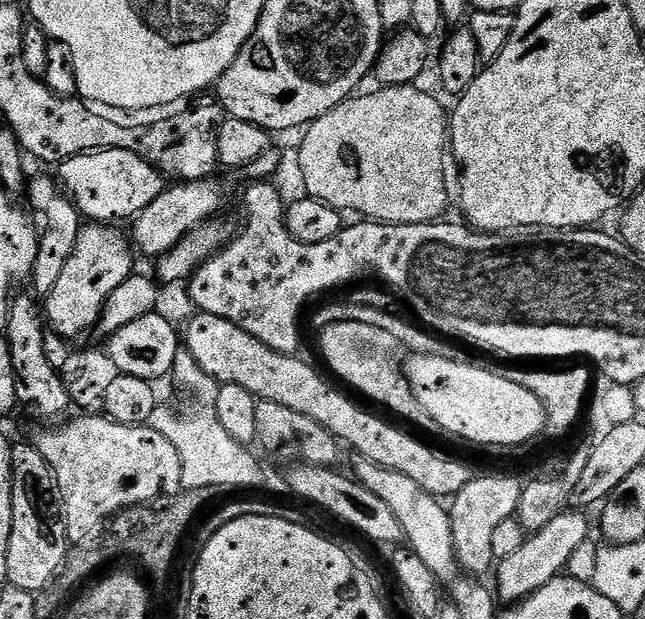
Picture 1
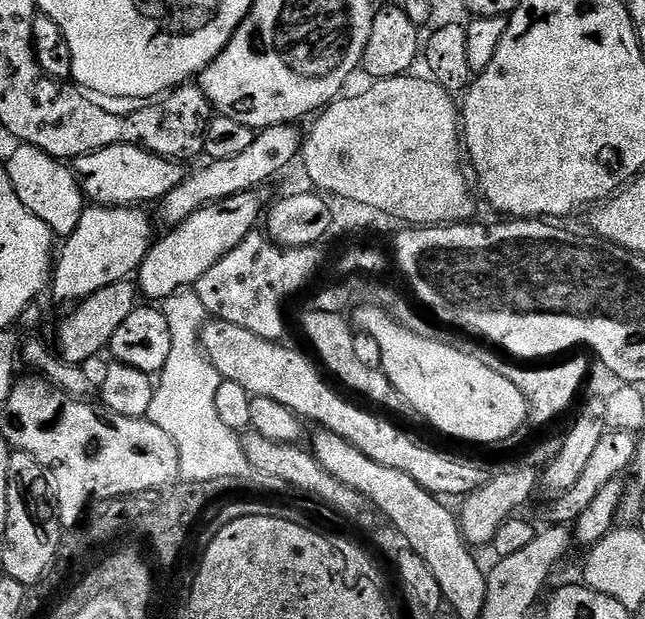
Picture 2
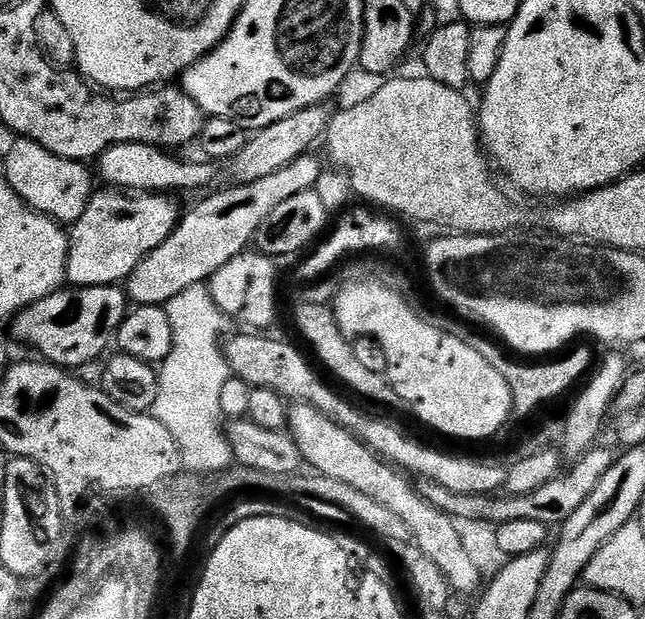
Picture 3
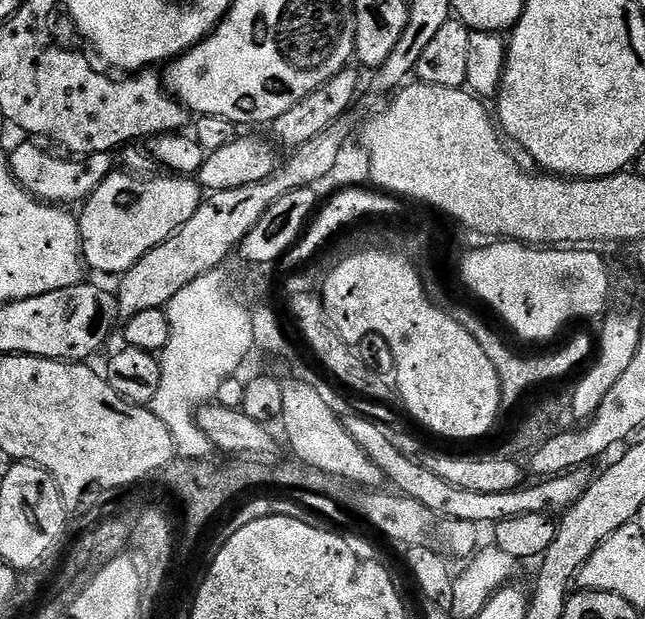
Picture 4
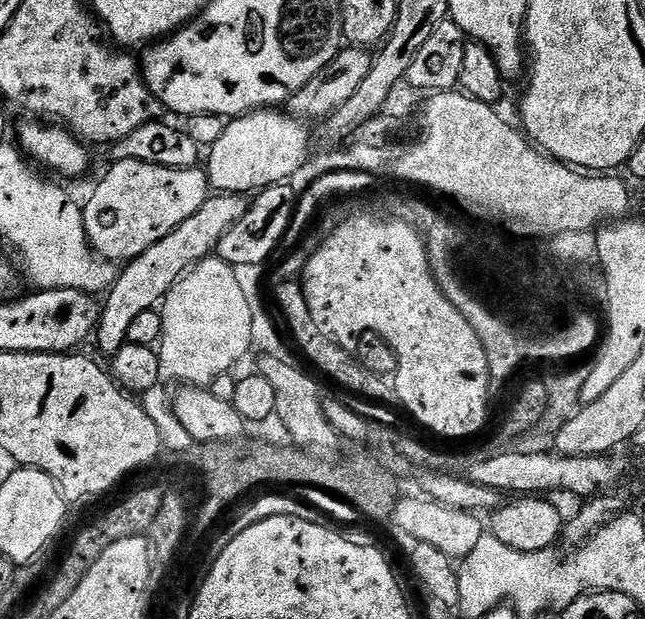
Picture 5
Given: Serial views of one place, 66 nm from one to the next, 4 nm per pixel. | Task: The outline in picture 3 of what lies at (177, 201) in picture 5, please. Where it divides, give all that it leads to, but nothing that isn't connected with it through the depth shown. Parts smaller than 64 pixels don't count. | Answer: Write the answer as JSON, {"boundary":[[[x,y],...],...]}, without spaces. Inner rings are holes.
{"boundary":[[[103,190],[93,195],[89,204],[75,224],[70,228],[68,241],[68,278],[69,285],[78,288],[119,285],[127,281],[128,276],[142,262],[144,256],[150,255],[176,229],[182,215],[182,208],[172,201],[173,197],[159,192],[129,192],[127,190]]]}

